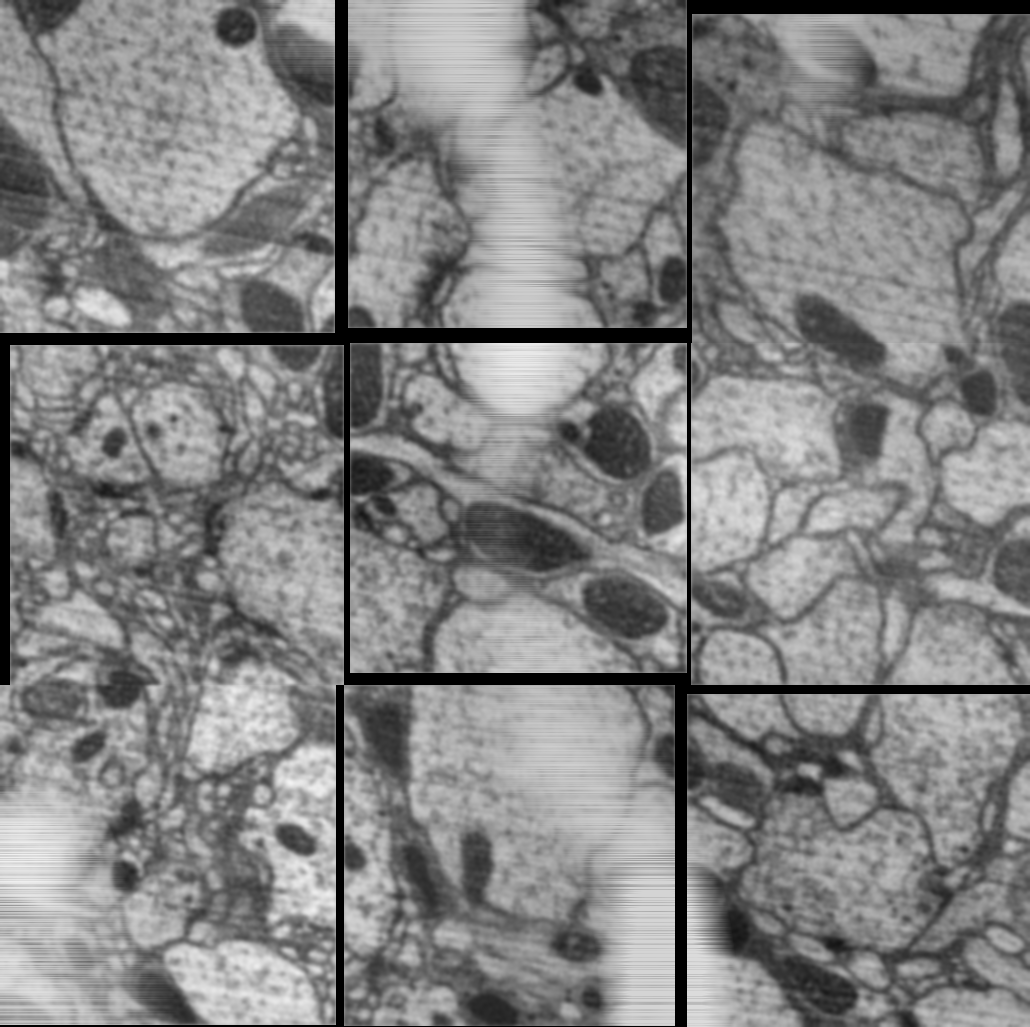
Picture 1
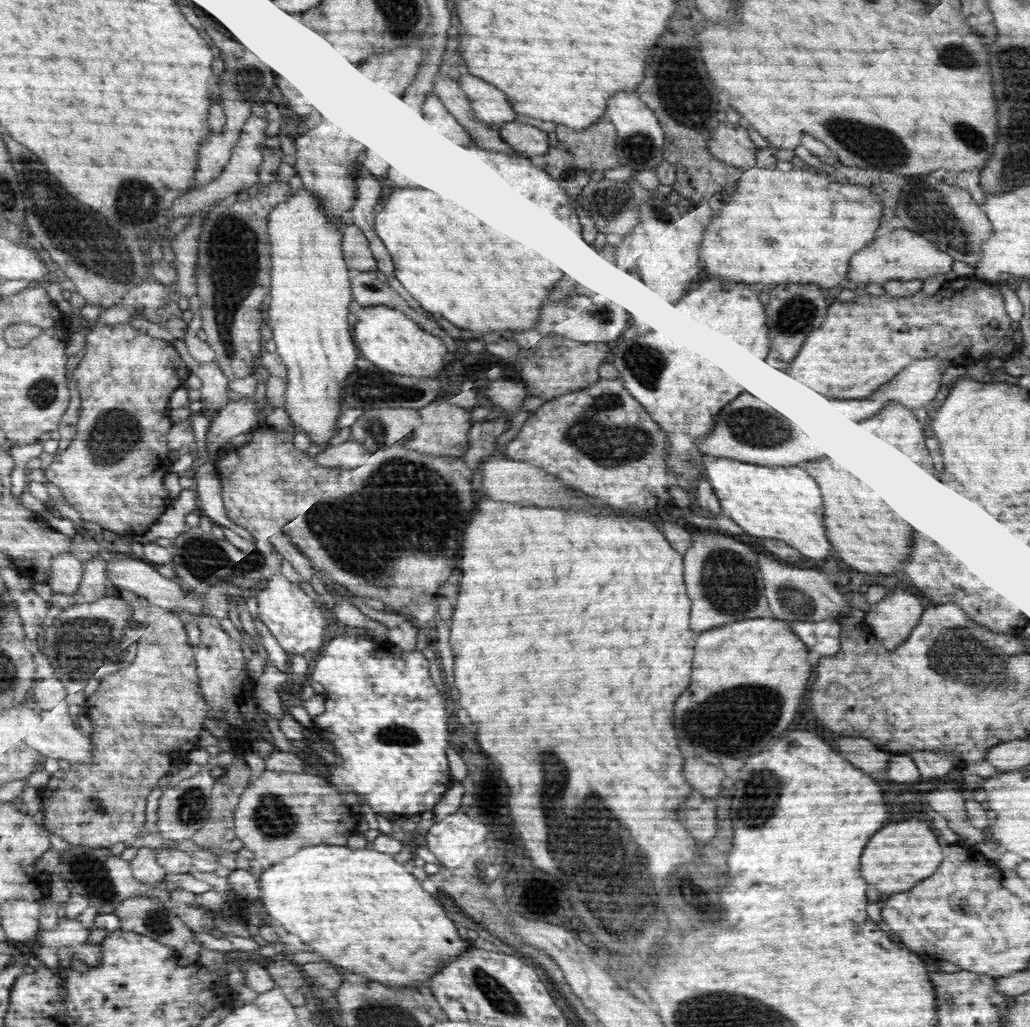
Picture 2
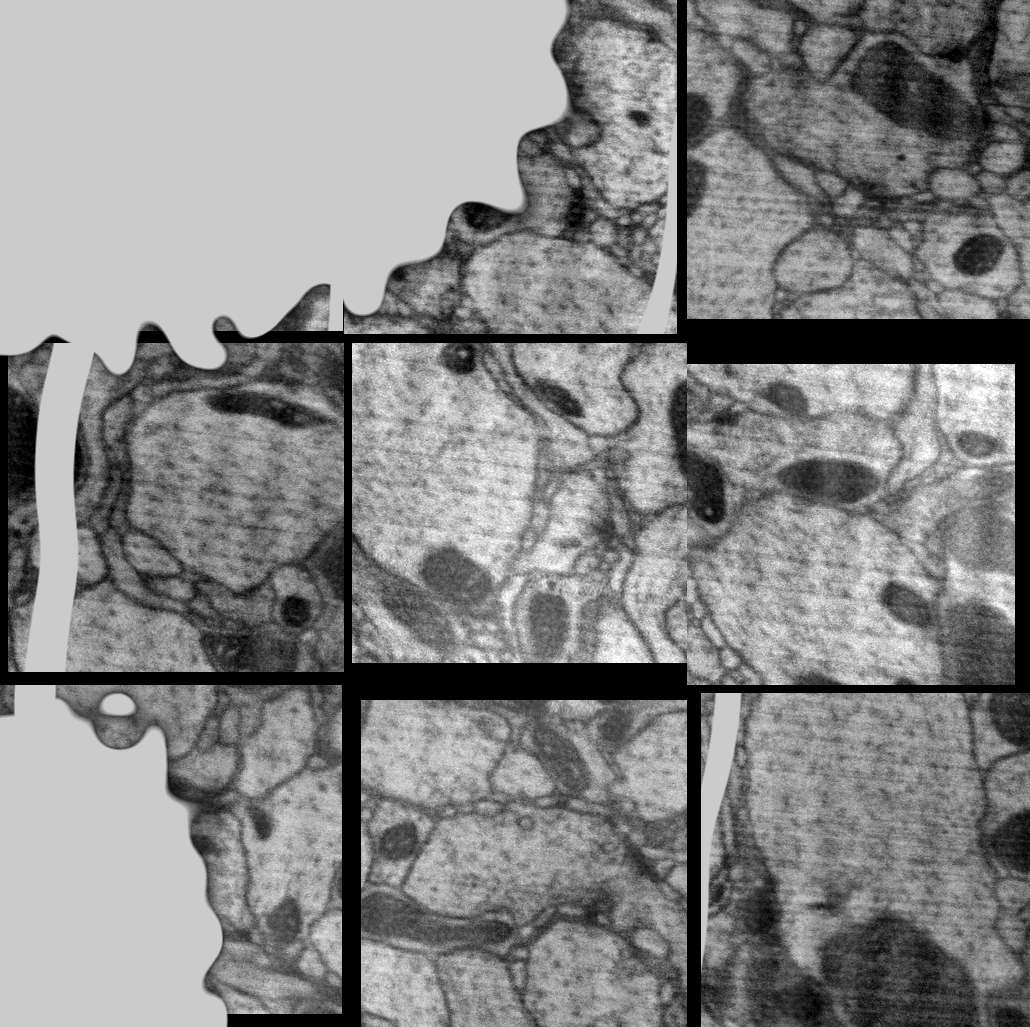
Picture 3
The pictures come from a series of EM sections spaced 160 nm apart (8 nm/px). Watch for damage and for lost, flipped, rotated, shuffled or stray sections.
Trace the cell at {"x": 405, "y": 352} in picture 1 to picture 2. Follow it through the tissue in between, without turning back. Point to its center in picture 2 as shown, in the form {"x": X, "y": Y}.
{"x": 357, "y": 252}

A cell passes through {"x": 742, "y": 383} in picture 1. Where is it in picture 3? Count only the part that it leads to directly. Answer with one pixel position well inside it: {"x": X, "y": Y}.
{"x": 412, "y": 749}

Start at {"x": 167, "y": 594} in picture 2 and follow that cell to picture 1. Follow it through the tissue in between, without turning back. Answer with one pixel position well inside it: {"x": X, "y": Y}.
{"x": 82, "y": 616}

